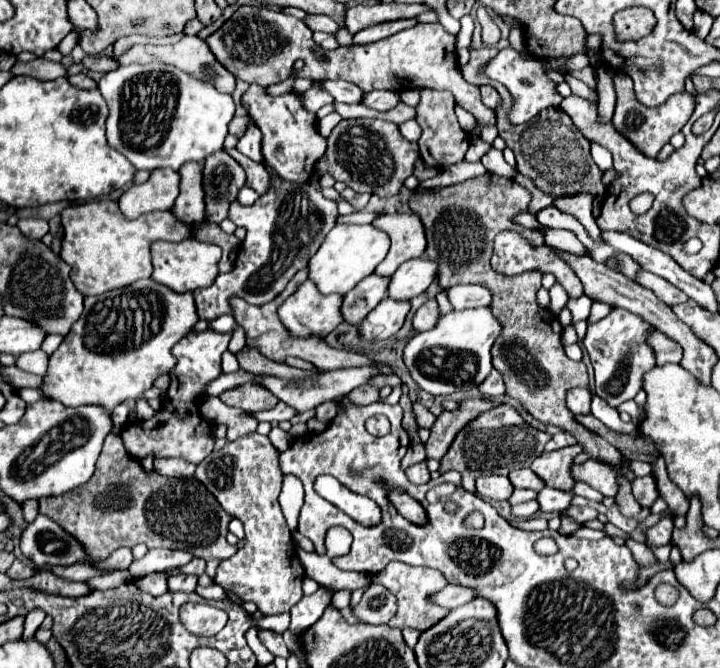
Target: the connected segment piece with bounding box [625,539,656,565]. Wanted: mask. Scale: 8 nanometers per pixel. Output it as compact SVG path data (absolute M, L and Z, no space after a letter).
M626 539L625 544L630 547L630 551L632 551L632 555L634 555L634 559L636 559L638 563L642 563L642 565L650 565L650 563L656 561L656 557L652 555L652 551L650 551L646 545L636 543L636 541L632 541L632 539Z

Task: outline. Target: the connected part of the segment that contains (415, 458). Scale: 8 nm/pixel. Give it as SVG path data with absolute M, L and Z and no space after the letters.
M414 443L414 445L410 445L410 447L408 447L408 451L406 451L406 455L404 455L404 459L402 459L402 467L404 467L404 469L408 469L410 465L418 463L420 459L426 459L424 445L422 445L422 443Z

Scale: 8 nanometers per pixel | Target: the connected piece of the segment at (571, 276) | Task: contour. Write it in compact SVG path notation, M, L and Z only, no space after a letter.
M502 231L496 235L494 253L492 253L492 269L496 269L498 273L504 273L504 275L516 275L516 273L532 271L532 269L540 269L542 273L554 273L556 281L560 281L564 285L564 289L568 291L570 297L582 295L582 283L580 283L578 275L570 269L570 265L566 265L566 261L560 255L556 255L552 251L550 245L542 245L542 247L534 249L534 245L530 245L530 241L524 239L516 231Z

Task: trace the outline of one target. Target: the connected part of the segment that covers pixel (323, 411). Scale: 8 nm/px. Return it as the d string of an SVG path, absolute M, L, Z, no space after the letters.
M328 401L328 403L322 403L316 407L316 419L324 421L324 423L332 421L336 417L336 413L338 413L338 401Z

